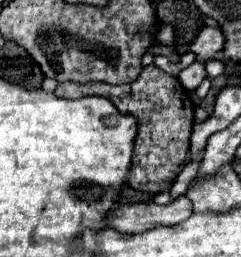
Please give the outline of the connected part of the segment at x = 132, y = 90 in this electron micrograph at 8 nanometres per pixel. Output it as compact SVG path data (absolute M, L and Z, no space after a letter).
M156 65L144 67L140 77L126 87L122 95L122 105L118 105L122 113L130 113L138 117L138 141L134 145L132 167L128 175L128 185L138 191L158 193L168 191L176 181L182 165L188 159L190 149L190 133L194 125L194 105L180 85L180 81Z

